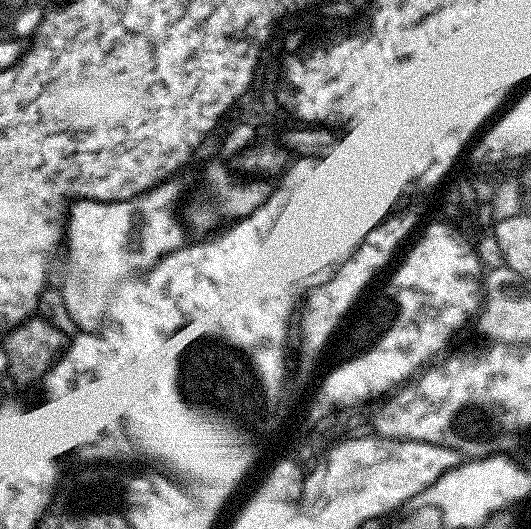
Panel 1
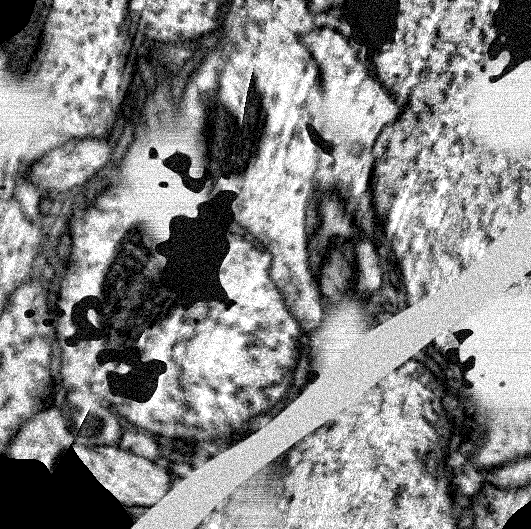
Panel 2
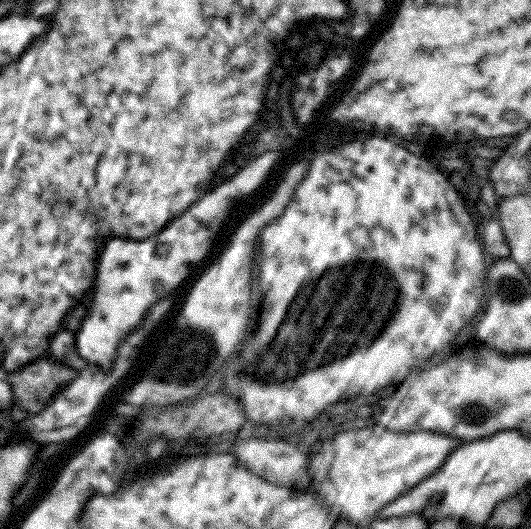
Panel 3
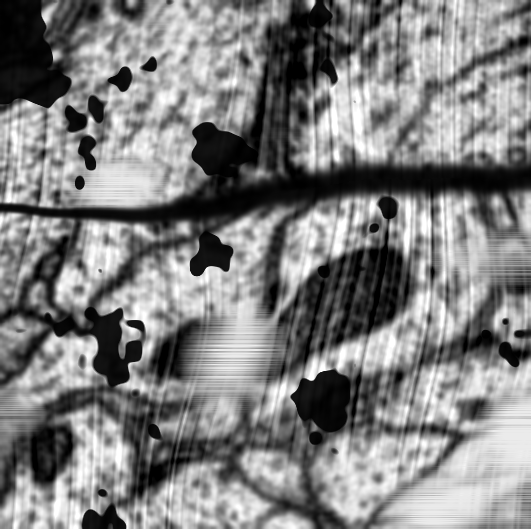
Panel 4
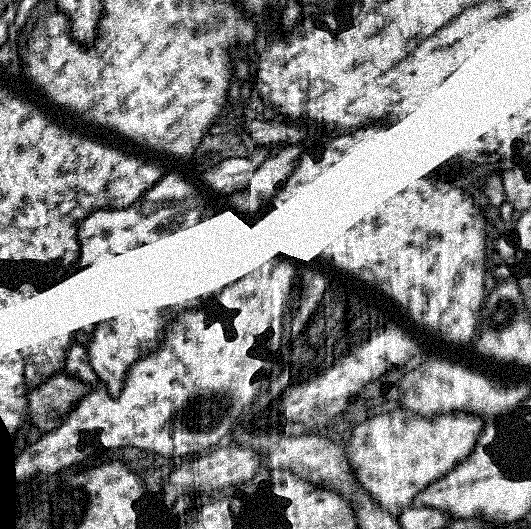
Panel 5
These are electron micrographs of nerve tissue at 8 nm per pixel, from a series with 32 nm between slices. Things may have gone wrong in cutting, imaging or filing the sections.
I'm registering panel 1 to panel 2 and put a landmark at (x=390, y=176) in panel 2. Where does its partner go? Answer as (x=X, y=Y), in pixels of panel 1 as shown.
(x=145, y=169)

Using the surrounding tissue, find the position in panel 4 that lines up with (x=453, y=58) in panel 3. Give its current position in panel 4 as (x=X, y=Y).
(x=459, y=89)

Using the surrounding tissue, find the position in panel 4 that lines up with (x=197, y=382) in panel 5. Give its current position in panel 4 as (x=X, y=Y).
(x=187, y=317)

